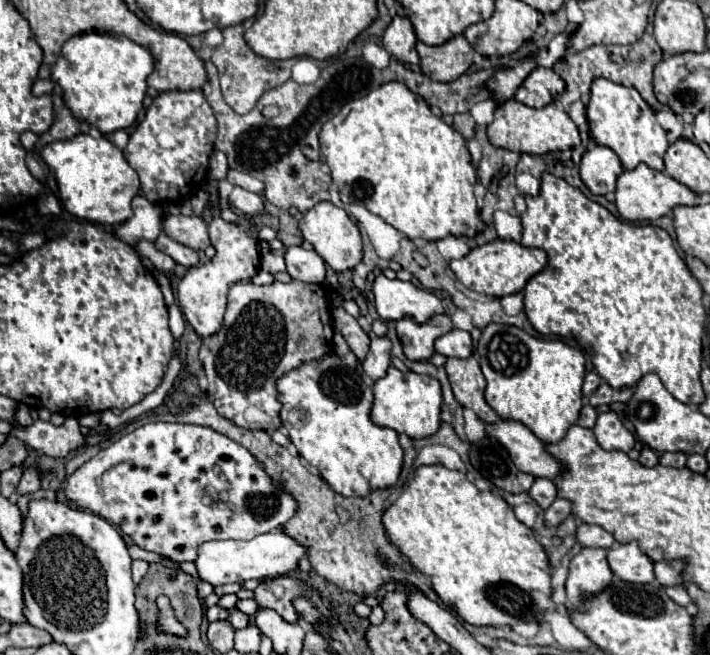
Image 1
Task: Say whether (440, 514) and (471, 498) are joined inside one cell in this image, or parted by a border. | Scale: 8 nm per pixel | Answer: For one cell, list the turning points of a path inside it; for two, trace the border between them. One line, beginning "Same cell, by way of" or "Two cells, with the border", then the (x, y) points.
Same cell, by way of (469, 502)

